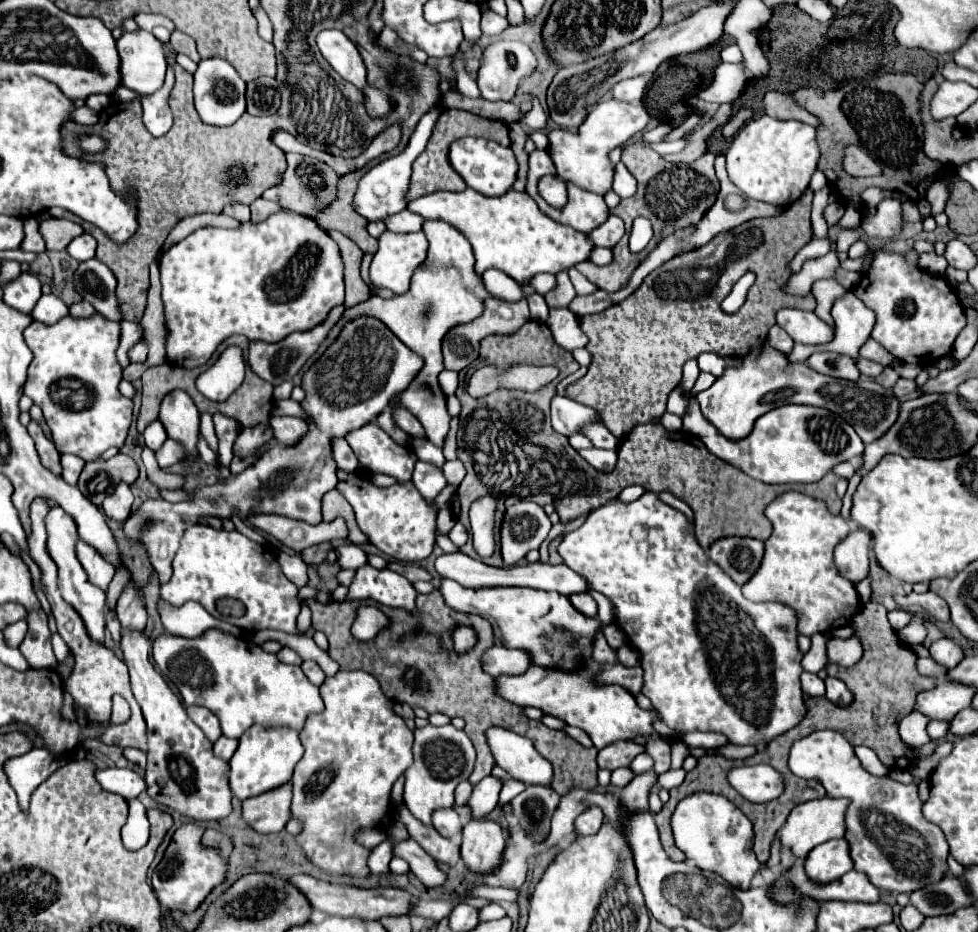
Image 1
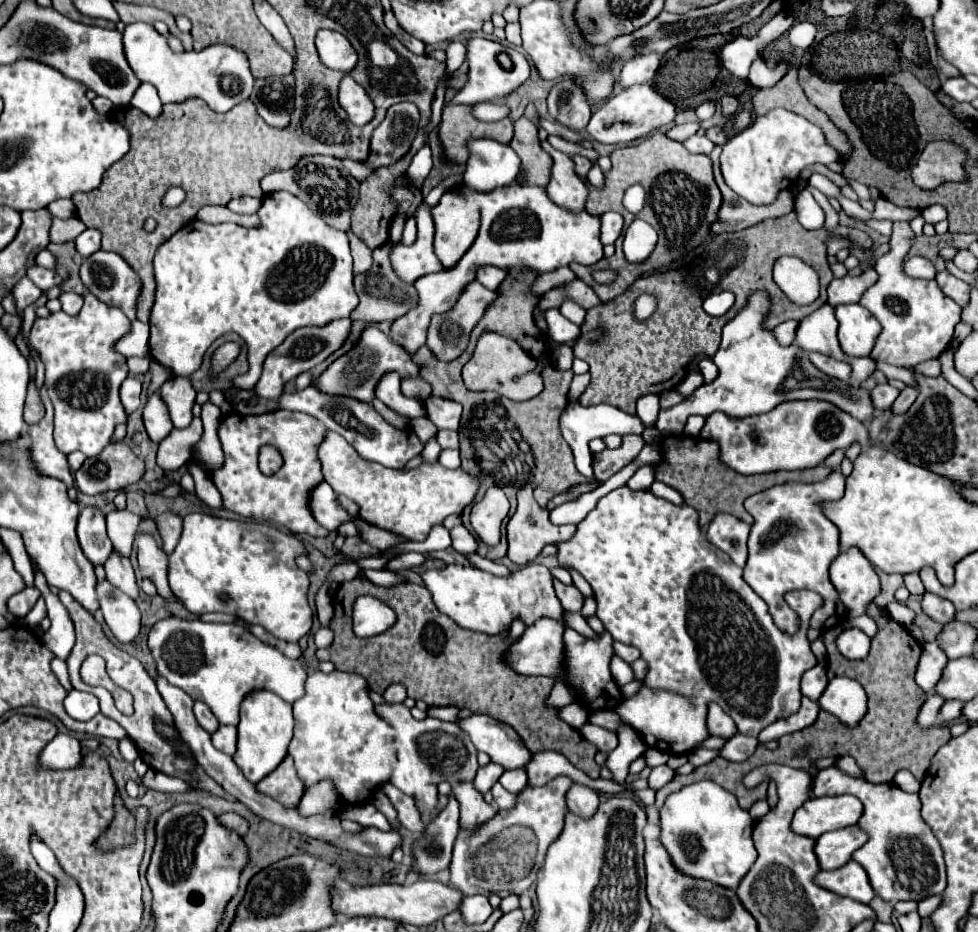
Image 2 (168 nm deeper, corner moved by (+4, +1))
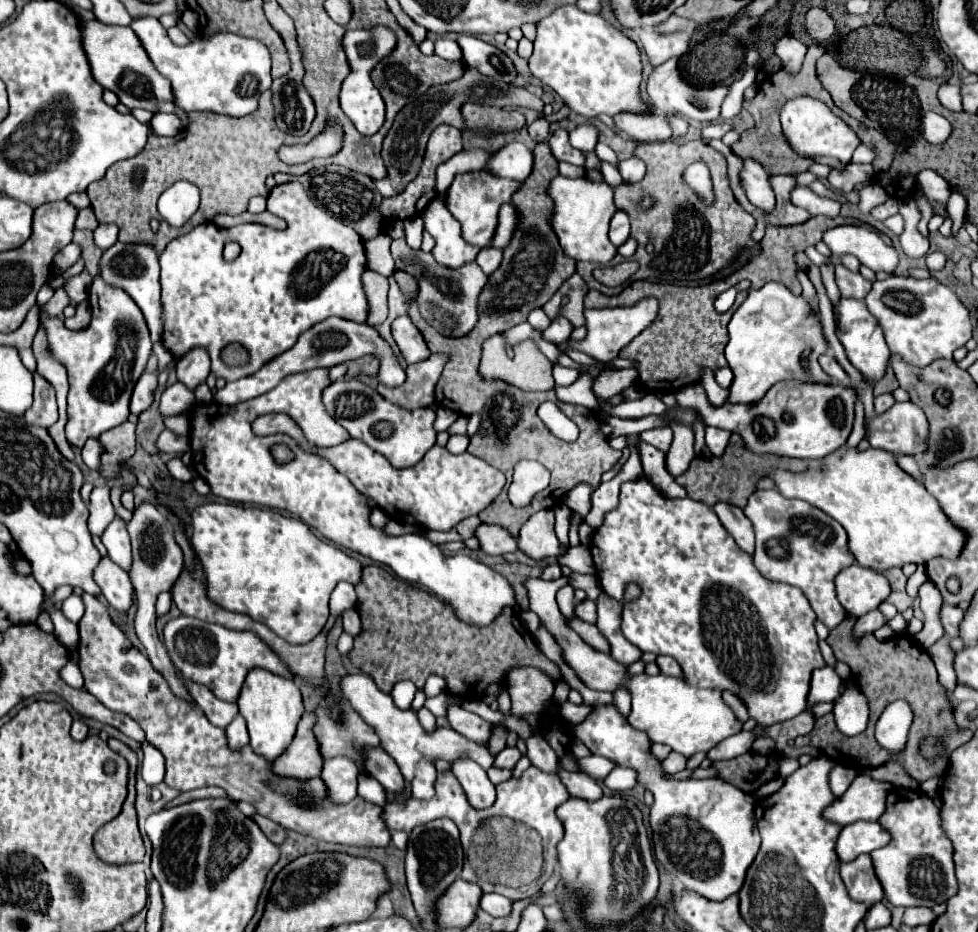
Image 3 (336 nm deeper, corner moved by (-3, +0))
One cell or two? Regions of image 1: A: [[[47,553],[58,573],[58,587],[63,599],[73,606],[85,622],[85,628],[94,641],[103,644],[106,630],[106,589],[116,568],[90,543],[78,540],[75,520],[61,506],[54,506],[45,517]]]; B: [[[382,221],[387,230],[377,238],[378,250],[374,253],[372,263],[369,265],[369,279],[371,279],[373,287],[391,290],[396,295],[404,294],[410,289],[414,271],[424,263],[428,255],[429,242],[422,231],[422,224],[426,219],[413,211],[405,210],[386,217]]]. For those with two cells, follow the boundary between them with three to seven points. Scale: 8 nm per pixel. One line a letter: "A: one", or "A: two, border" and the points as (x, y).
A: two, border (77, 539), (75, 553), (78, 561), (88, 578), (105, 590)
B: two, border (387, 230), (397, 233), (421, 230)

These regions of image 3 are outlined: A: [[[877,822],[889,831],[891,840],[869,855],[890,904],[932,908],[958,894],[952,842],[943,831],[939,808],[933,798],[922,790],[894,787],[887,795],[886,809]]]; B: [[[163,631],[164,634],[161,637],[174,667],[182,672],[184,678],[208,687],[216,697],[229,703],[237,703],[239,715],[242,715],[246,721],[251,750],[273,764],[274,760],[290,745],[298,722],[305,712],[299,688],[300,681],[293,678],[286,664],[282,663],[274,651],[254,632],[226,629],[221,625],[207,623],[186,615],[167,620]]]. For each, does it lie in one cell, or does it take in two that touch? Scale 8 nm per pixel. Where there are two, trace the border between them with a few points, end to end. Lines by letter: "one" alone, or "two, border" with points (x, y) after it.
A: one
B: two, border (293, 679), (267, 668), (254, 666), (245, 675), (237, 699), (234, 701)

